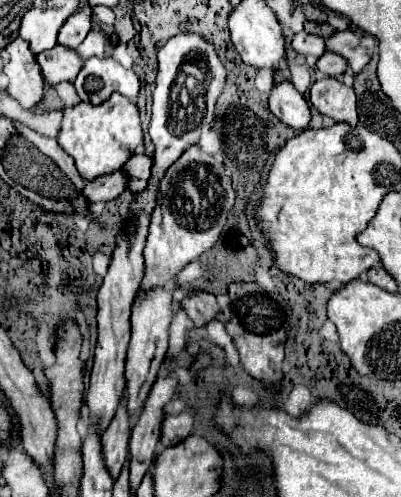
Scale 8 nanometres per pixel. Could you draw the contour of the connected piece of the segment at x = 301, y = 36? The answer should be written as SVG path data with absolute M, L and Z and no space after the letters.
M298 33L292 41L292 47L296 53L300 55L314 55L320 57L326 49L324 49L324 39L316 37L316 35L308 35L308 33Z

